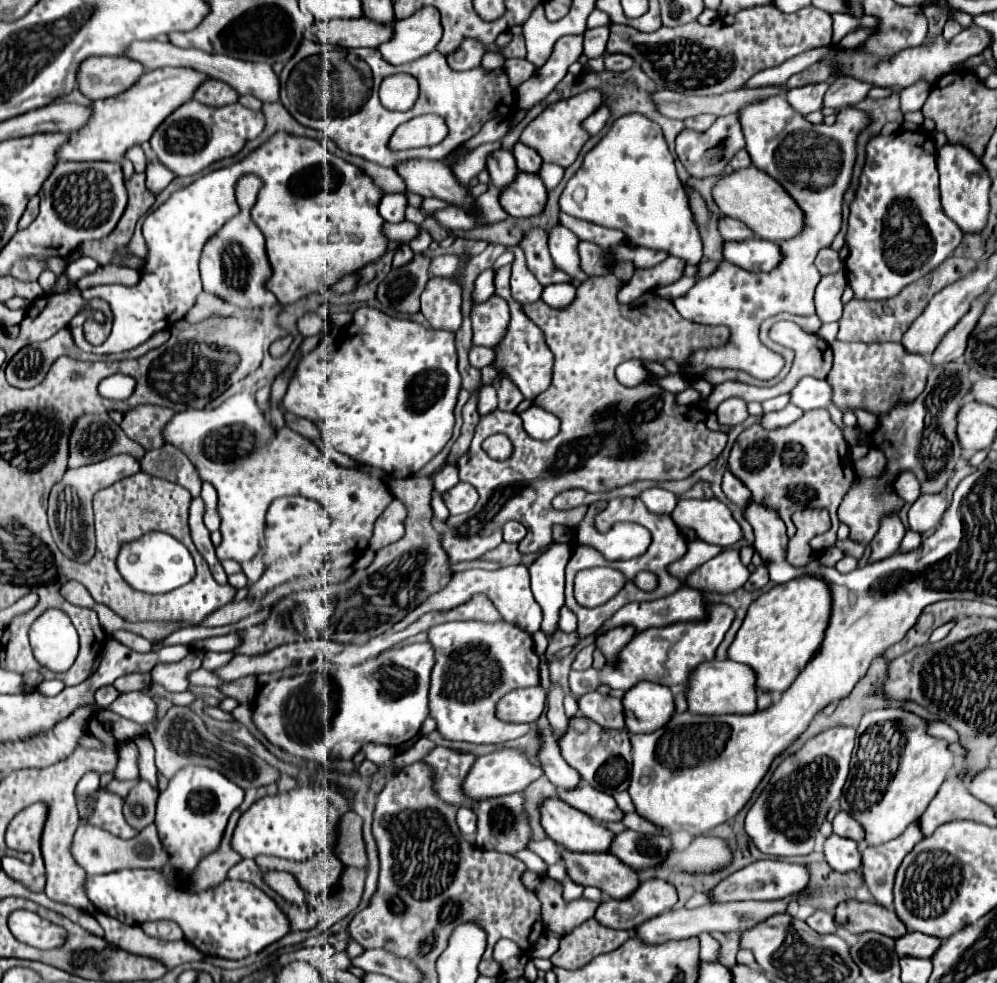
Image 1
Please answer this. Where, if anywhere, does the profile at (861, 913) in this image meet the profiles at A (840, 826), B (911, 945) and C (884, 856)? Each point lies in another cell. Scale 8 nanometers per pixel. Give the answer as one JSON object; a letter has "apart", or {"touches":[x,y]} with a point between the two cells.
{"A":"apart","B":{"touches":[902,936]},"C":{"touches":[882,904]}}

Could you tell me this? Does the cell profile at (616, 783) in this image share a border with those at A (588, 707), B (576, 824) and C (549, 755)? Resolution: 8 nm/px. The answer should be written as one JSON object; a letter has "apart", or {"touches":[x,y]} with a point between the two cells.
{"A":{"touches":[600,724]},"B":"apart","C":{"touches":[569,764]}}

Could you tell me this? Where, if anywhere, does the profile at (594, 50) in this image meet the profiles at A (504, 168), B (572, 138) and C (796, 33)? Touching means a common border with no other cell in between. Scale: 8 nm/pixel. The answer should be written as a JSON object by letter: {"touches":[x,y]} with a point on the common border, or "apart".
{"A":"apart","B":"apart","C":{"touches":[608,38]}}

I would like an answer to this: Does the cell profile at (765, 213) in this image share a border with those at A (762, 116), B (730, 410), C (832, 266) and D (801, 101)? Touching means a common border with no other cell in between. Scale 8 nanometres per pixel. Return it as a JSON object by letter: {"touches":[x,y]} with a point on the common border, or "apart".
{"A":{"touches":[790,195]},"B":"apart","C":"apart","D":"apart"}

